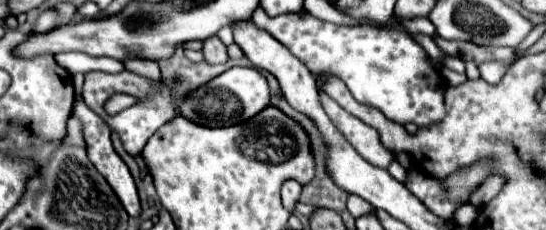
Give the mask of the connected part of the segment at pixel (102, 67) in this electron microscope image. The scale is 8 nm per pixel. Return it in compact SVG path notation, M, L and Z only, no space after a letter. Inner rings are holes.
M59 53L55 55L57 63L71 73L89 73L89 71L107 71L107 73L121 73L125 71L123 63L117 63L109 57L89 57L85 53Z

